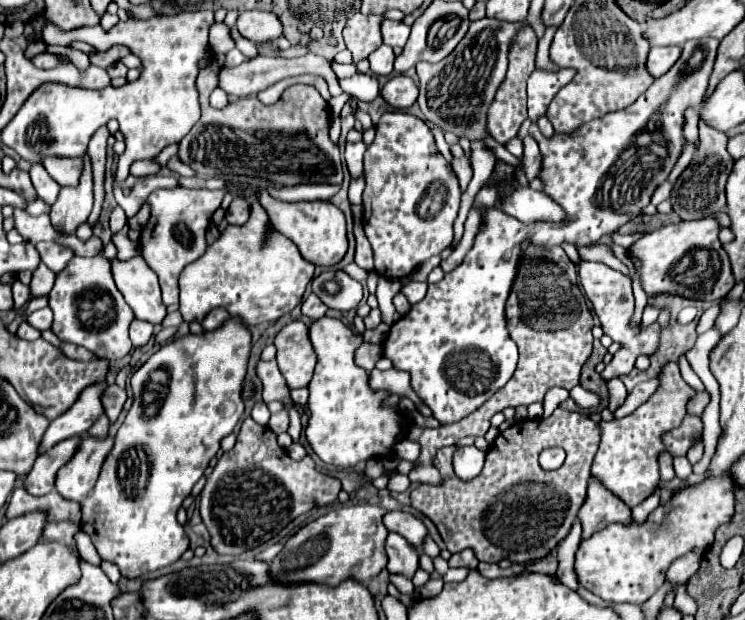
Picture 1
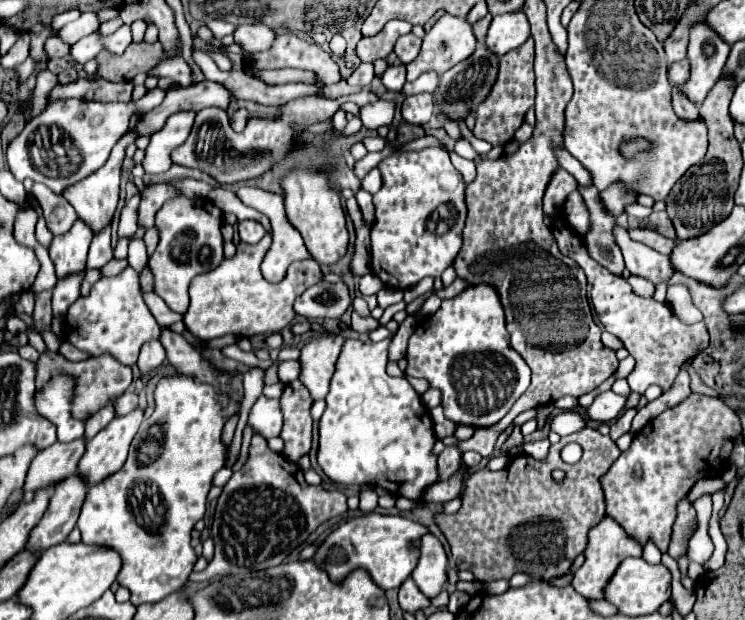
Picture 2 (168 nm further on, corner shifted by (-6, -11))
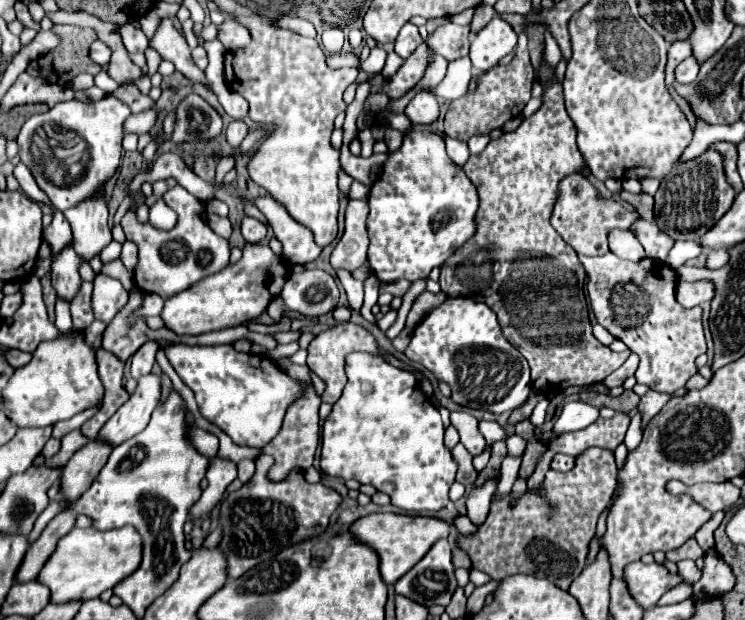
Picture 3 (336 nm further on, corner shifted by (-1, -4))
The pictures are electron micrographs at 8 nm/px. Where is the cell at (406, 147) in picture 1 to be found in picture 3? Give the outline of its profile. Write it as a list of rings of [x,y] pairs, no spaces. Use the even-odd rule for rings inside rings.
[[[412,129],[404,135],[404,143],[396,153],[390,153],[384,163],[380,179],[372,185],[368,215],[370,247],[368,259],[374,275],[384,283],[398,279],[426,279],[434,267],[440,267],[458,247],[462,247],[476,233],[476,211],[478,211],[478,191],[476,185],[466,177],[464,169],[452,163],[444,151],[444,139],[430,129]]]

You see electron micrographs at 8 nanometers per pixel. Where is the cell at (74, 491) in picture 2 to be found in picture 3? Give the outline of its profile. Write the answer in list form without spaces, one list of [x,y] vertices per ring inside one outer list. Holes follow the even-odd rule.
[[[96,439],[88,441],[72,455],[68,465],[62,469],[62,493],[68,501],[74,501],[78,493],[84,493],[92,485],[100,469],[106,465],[112,449],[112,443]]]

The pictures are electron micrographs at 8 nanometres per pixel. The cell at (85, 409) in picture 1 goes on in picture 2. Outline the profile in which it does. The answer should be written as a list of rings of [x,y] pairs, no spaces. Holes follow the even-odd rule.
[[[81,436],[73,442],[67,442],[67,444],[55,442],[49,448],[41,450],[31,462],[23,488],[37,490],[51,482],[59,482],[67,476],[73,476],[75,468],[77,468],[77,460],[83,454],[85,442],[87,442],[87,438]]]

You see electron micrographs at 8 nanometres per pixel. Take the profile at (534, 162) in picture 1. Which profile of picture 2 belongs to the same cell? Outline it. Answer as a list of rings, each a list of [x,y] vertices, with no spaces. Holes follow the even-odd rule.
[[[557,168],[543,194],[543,210],[553,222],[557,246],[565,256],[573,258],[585,270],[587,282],[591,284],[591,302],[599,316],[599,322],[603,324],[603,328],[607,332],[615,334],[623,342],[625,350],[635,358],[635,368],[627,376],[629,388],[633,392],[643,394],[649,384],[659,384],[665,390],[665,388],[669,388],[669,384],[673,384],[681,364],[689,356],[695,356],[697,352],[707,348],[709,334],[705,332],[705,324],[699,322],[693,326],[685,326],[671,314],[667,304],[659,304],[655,300],[645,300],[645,298],[635,296],[631,286],[625,282],[625,278],[613,276],[609,270],[605,270],[593,258],[589,258],[585,246],[581,244],[581,236],[567,226],[563,212],[561,212],[565,196],[575,188],[577,188],[577,180],[567,170]]]

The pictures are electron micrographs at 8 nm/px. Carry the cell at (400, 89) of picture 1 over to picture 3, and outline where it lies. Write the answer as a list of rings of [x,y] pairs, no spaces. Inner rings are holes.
[[[422,91],[410,101],[410,105],[406,107],[406,115],[418,127],[420,125],[430,125],[440,117],[440,105],[438,105],[434,95]]]

